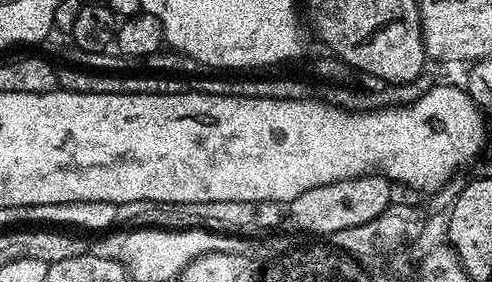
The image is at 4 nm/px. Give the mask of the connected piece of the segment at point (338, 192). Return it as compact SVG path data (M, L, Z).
M379 174L362 175L328 185L314 186L302 192L296 200L287 203L283 213L283 229L329 236L341 228L366 224L376 216L382 215L391 205L391 189L393 187L390 180Z

